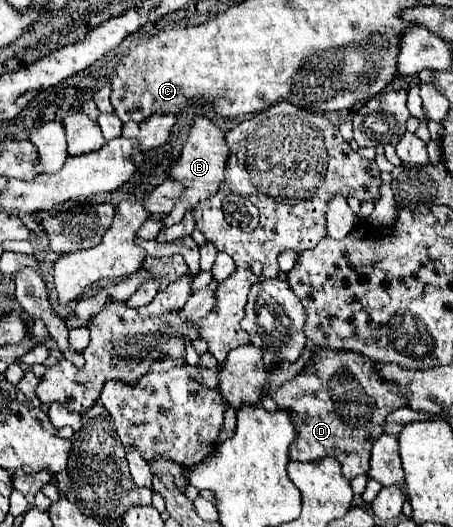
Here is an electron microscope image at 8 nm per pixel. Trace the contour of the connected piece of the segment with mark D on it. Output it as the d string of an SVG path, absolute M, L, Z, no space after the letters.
M309 344L309 346L315 348L317 352L307 364L307 368L303 370L303 374L299 374L291 382L285 382L279 390L275 390L275 394L269 394L269 396L277 402L277 406L295 412L295 426L297 426L299 438L289 448L291 460L309 462L309 460L319 460L321 454L333 456L341 462L343 476L353 480L359 474L367 474L371 446L383 432L385 416L397 410L399 406L405 406L405 398L395 390L395 386L389 386L375 374L375 366L371 366L373 362L367 356L357 352L343 352L335 348L321 348L315 344Z

